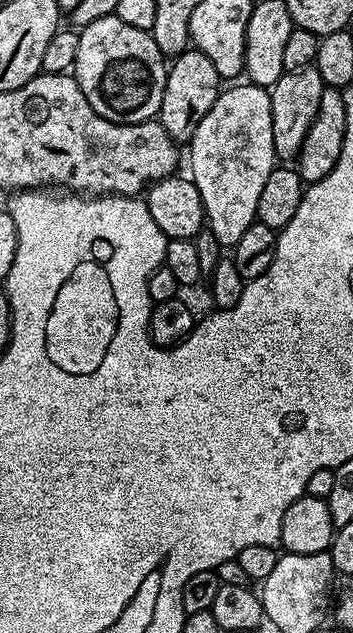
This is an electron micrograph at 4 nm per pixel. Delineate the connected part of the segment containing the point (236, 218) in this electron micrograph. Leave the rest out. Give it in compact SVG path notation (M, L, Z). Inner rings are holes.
M248 81L241 82L226 86L218 94L215 105L207 109L207 117L199 121L199 129L195 129L193 138L187 144L189 167L193 170L191 178L199 189L199 197L203 197L206 224L222 245L237 243L239 237L243 237L243 233L247 233L247 229L256 220L259 196L263 194L263 185L267 177L271 177L275 166L269 91Z

